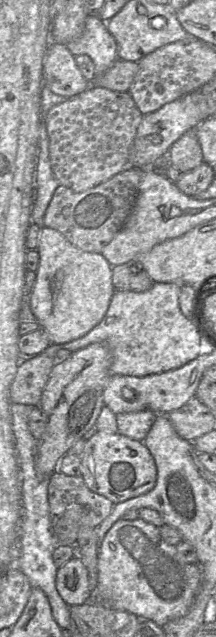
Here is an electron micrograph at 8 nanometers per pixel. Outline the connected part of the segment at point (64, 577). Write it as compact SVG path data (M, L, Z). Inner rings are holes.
M73 557L58 568L56 589L69 606L82 605L89 600L91 590L88 572L80 558Z

